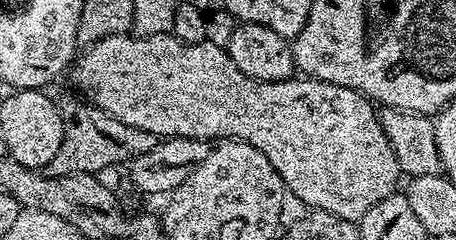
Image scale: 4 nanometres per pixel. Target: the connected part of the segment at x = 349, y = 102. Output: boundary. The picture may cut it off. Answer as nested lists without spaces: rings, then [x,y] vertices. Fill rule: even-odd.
[[[116,33],[97,40],[96,43],[90,44],[89,49],[84,51],[87,52],[84,53],[83,60],[81,60],[82,55],[78,60],[78,63],[80,62],[79,87],[84,91],[82,94],[90,97],[95,106],[102,111],[109,113],[125,125],[149,132],[152,137],[189,137],[190,139],[205,139],[208,141],[242,139],[243,142],[261,149],[261,153],[265,153],[265,157],[269,157],[269,161],[273,161],[277,173],[283,179],[284,188],[290,194],[292,191],[304,203],[304,208],[333,213],[342,219],[357,221],[365,213],[369,213],[369,209],[373,209],[373,205],[377,205],[377,201],[396,194],[398,187],[395,186],[398,185],[399,179],[401,180],[399,161],[395,156],[395,150],[389,141],[389,137],[383,131],[383,125],[377,111],[375,115],[376,104],[367,96],[362,95],[360,91],[354,91],[348,87],[333,85],[310,77],[292,77],[285,81],[262,83],[253,77],[245,77],[245,73],[241,73],[241,69],[237,69],[237,65],[233,65],[233,61],[227,56],[226,50],[220,44],[218,47],[214,41],[208,41],[197,45],[189,45],[188,43],[182,43],[170,33],[165,35]]]

